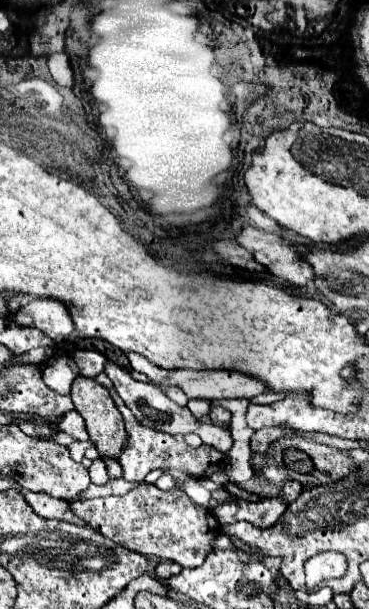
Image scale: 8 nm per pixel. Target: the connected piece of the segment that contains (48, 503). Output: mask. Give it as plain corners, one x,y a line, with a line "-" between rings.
19,489
19,493
23,495
23,499
31,505
31,509
45,517
45,519
61,519
61,521
69,521
75,525
83,525
79,519
73,519
73,515
69,515
69,511
65,511
65,507
69,503
65,503
63,499
55,499
47,493
35,493
29,489

